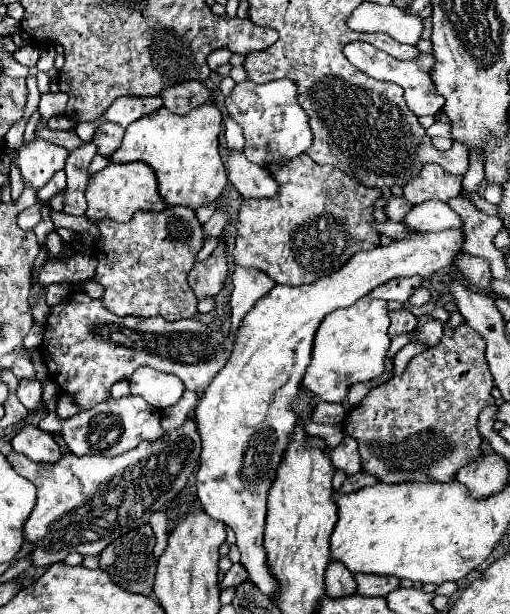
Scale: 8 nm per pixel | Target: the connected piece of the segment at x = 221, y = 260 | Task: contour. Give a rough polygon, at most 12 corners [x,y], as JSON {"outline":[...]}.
{"outline":[[227,243],[195,263],[189,283],[203,299],[217,295],[227,279]]}

